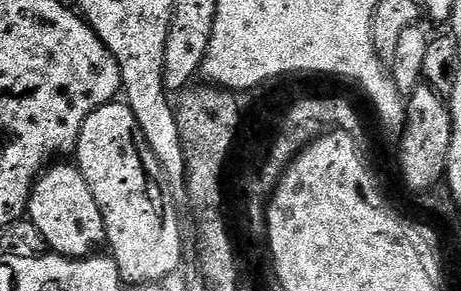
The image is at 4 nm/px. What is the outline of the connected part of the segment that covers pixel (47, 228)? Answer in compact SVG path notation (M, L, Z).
M55 163L50 166L40 176L39 180L35 182L35 187L31 195L31 203L29 206L29 220L35 224L37 231L41 231L41 235L47 240L47 248L52 254L61 257L70 257L72 259L86 259L96 252L95 249L98 245L102 246L107 239L107 232L103 226L103 220L101 219L101 211L97 207L97 199L93 199L93 191L89 191L89 183L85 183L85 179L79 174L78 168L74 164L71 165L59 165L63 163Z

